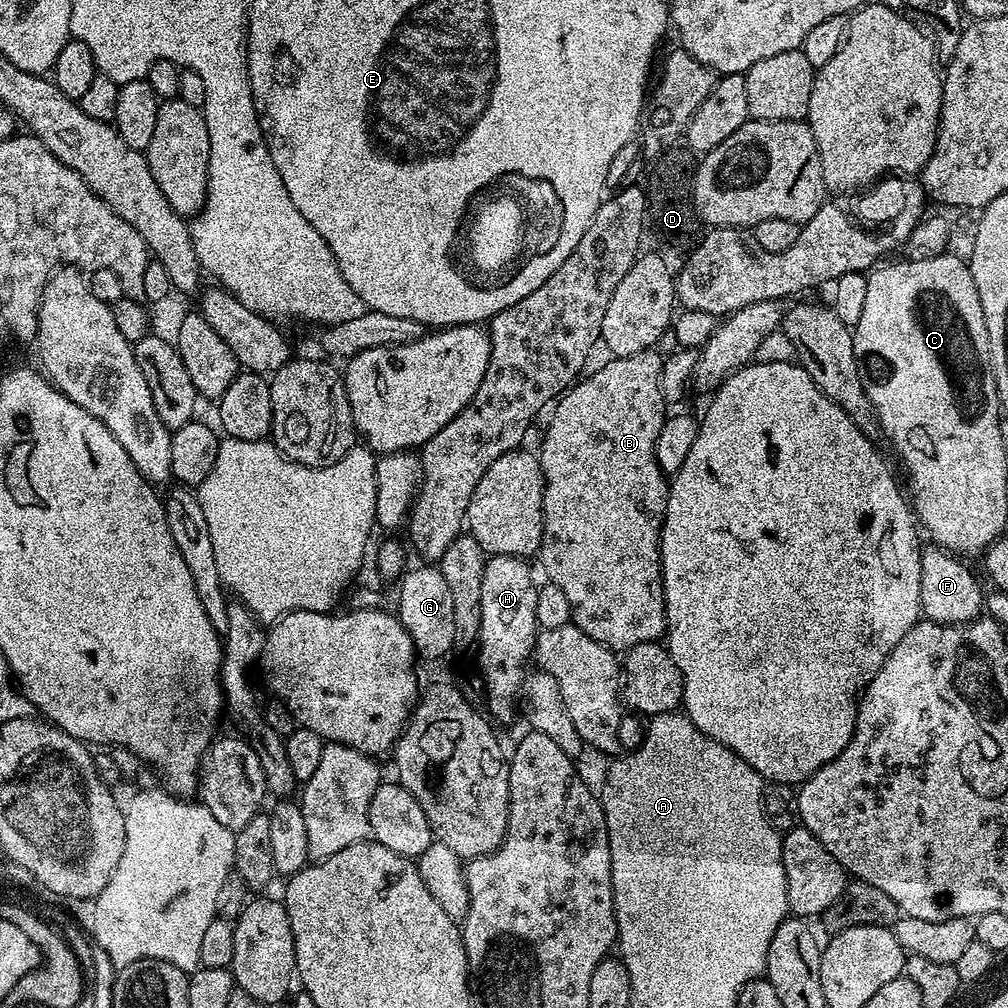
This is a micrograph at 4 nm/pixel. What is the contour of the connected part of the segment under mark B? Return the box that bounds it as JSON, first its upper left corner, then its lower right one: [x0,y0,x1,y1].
[538,350,670,654]

